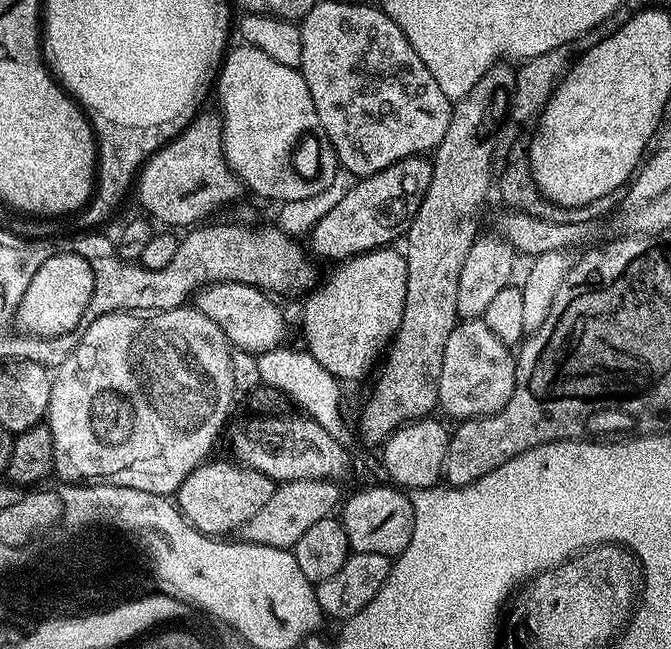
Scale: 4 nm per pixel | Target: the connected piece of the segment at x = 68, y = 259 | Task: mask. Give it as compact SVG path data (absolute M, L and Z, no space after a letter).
M71 250L55 252L38 268L17 308L17 323L29 335L56 338L78 329L84 309L94 291L90 258Z

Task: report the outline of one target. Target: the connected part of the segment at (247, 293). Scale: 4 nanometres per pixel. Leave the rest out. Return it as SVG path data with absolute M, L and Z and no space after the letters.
M218 281L198 288L194 293L194 306L214 326L224 331L233 349L259 354L285 343L284 335L288 332L288 324L284 321L284 312L271 300L273 297L262 288L243 284L238 281Z

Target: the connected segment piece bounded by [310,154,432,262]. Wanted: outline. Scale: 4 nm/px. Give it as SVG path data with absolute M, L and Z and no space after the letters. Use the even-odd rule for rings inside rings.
M413 154L387 164L373 176L357 179L342 202L338 202L334 210L322 214L320 221L312 228L311 255L343 262L351 257L361 256L364 252L371 252L374 248L391 245L392 239L407 229L418 206L422 206L426 186L430 186L431 173L431 159L424 154Z

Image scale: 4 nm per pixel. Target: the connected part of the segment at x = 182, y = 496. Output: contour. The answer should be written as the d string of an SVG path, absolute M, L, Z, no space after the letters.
M209 459L207 462L200 464L193 470L190 475L183 480L182 486L176 493L176 499L181 510L193 527L200 532L205 532L207 536L213 538L224 538L235 530L243 529L246 522L250 522L250 518L254 518L254 514L258 514L258 510L262 510L262 506L266 506L266 502L270 502L270 498L274 495L274 490L278 487L277 481L271 480L266 474L262 474L258 470L249 468L243 463L231 464L228 460Z

